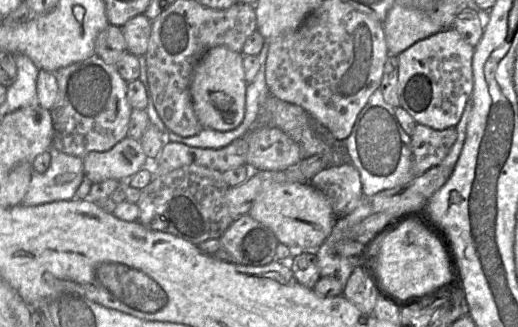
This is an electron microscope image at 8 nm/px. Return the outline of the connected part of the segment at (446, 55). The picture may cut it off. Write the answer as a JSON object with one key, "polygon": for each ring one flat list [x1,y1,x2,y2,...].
{"polygon":[[449,27,415,42,399,54,400,105,417,124,435,130,456,127,474,88,474,49,455,28]]}

